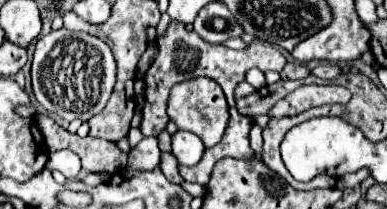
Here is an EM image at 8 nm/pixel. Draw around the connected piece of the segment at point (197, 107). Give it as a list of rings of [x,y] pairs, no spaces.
[[[193,78],[189,82],[181,82],[173,86],[171,96],[169,96],[167,114],[177,124],[177,128],[197,134],[207,148],[215,146],[221,140],[227,120],[229,120],[229,108],[227,108],[225,94],[221,92],[219,84],[209,78]]]

